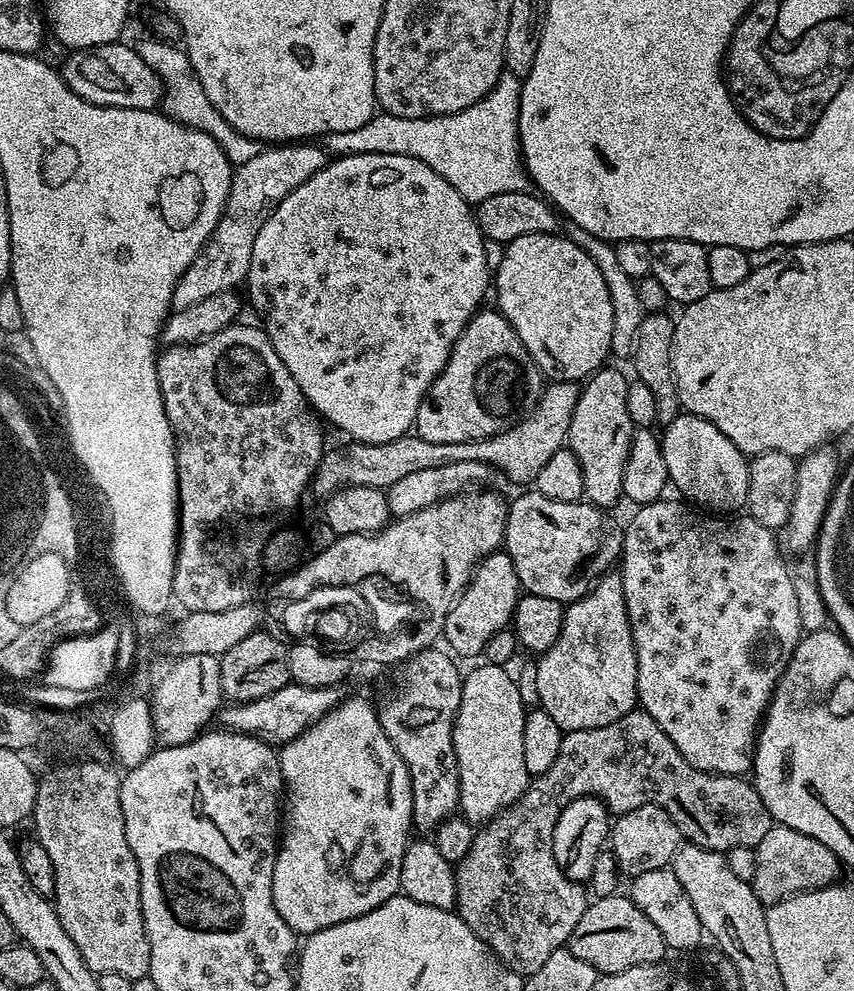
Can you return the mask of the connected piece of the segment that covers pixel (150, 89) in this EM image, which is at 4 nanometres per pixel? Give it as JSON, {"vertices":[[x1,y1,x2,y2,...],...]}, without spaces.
{"vertices":[[124,43,69,51,64,73,62,72,64,86,72,91,73,96,86,98,88,104,97,104,105,110,147,112,155,109,162,100,160,80,154,74,154,70,150,70,150,66,142,62,135,47,131,43]]}

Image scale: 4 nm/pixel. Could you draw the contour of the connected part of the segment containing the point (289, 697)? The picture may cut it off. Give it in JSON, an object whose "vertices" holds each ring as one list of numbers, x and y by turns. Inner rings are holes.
{"vertices":[[290,682,273,696,251,700,245,704,233,703,232,708,225,707,219,713,218,720,227,731,241,732,247,736,256,736,273,746,289,744,298,738,311,726,317,724,331,708,335,708,342,699,339,687,334,688,307,688,301,684]]}

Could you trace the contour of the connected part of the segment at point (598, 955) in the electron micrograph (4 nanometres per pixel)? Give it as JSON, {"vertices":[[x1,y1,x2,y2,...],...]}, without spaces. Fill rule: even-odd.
{"vertices":[[627,895,602,896,591,902,578,916,578,926,574,926,574,934,570,934,566,945,574,958,590,962,600,974,630,970,630,966,659,964,665,959,666,945,662,934,658,934,658,926]]}

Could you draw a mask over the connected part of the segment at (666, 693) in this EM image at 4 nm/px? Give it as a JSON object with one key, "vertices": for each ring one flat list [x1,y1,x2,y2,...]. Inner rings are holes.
{"vertices":[[661,498,639,505,635,509,632,521,624,528,624,550,618,564,618,575,622,578,628,621,638,662,636,699,643,712,650,714,650,718,654,718,654,722,662,726,666,738,670,738,670,742,678,746,678,754,682,754,682,758,686,758,692,768,723,776,744,776,752,766,756,738,764,714,768,711,768,703,772,700,776,684,782,678,802,635,798,618,798,594,794,594,794,576,793,573,788,573,788,568,780,557,782,550,778,545,777,533,762,526,762,522,758,522,753,516,736,514,729,518,724,514,709,514,687,503,679,504,676,500,668,499]]}

